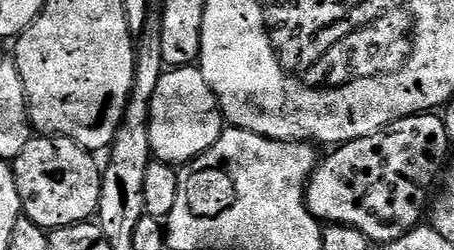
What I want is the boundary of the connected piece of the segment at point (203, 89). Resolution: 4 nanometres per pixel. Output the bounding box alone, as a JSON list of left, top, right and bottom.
[149,66,222,164]

